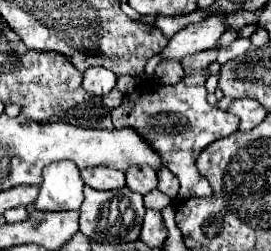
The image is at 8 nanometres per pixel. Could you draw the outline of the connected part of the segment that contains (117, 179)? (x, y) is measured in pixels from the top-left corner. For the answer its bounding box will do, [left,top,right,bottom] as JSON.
[81,167,125,189]

